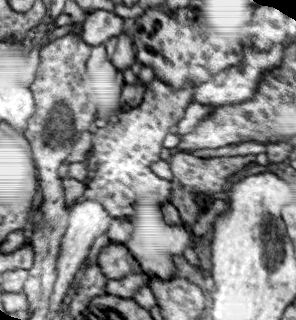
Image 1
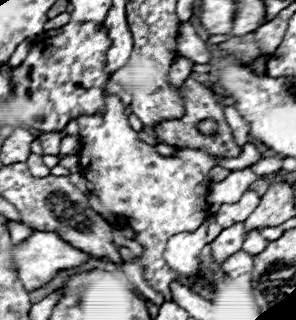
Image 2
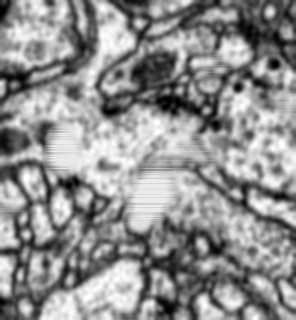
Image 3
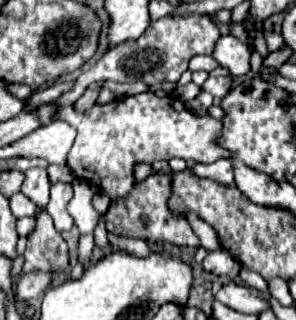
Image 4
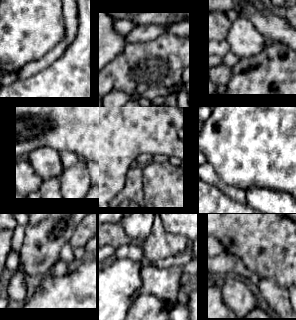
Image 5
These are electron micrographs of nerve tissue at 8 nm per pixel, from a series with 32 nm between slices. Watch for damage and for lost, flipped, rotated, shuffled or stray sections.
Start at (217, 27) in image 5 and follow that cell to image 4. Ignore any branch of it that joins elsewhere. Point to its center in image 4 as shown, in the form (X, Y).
(164, 51)

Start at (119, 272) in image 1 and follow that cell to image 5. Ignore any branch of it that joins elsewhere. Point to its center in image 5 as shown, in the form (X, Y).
(46, 162)

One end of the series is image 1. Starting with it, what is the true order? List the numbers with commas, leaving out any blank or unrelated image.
1, 4, 2, 3, 5

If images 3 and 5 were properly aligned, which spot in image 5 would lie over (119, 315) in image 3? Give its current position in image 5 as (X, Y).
(118, 314)

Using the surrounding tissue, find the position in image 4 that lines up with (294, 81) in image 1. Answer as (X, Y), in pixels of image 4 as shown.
(294, 234)

